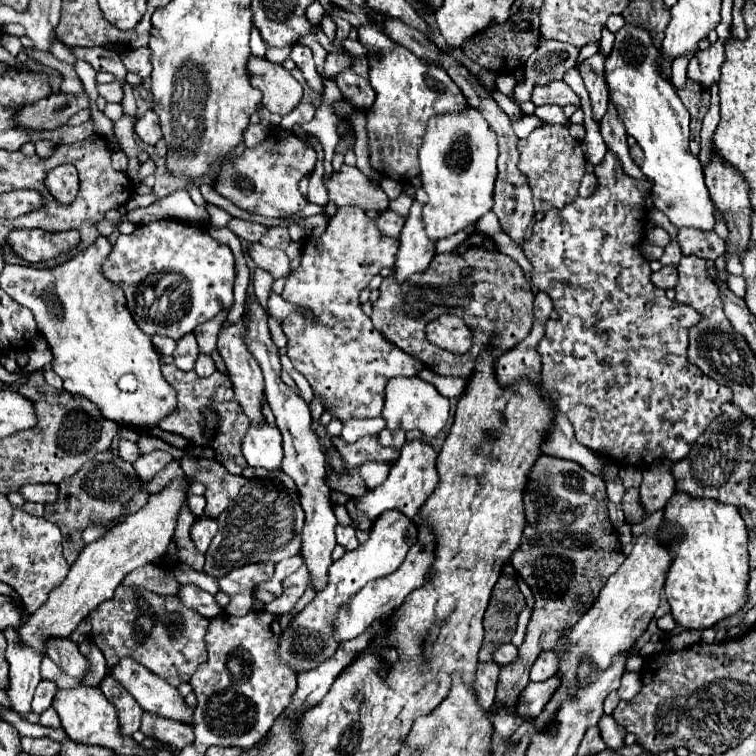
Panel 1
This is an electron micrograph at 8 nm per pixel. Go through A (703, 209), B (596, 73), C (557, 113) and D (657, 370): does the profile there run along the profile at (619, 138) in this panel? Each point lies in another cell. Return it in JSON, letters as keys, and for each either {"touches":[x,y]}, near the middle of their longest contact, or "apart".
{"A":{"touches":[619,116]},"B":{"touches":[606,110]},"C":"apart","D":{"touches":[622,165]}}

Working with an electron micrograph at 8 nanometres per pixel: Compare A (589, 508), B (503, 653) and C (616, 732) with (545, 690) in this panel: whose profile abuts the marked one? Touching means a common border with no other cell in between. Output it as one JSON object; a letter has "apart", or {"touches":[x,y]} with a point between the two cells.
{"A":{"touches":[521,692]},"B":"apart","C":"apart"}

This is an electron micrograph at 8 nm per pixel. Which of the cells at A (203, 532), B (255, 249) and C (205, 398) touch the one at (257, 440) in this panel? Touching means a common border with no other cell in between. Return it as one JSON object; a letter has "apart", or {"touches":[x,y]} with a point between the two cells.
{"A":"apart","B":"apart","C":{"touches":[241,444]}}

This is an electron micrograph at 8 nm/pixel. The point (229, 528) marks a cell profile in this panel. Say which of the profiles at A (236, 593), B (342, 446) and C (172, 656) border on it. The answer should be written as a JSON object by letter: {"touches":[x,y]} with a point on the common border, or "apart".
{"A":{"touches":[247,564]},"B":"apart","C":"apart"}

